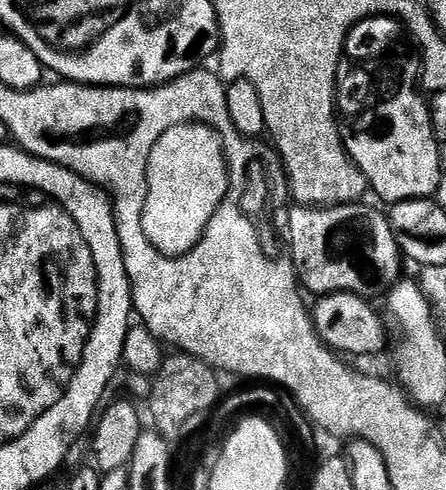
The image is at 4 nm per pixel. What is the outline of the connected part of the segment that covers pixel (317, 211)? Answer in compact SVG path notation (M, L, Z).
M363 201L319 208L296 204L293 205L293 210L291 207L287 211L286 246L290 251L290 261L296 267L296 277L309 295L312 293L312 296L323 296L346 292L347 294L361 294L363 298L372 300L375 299L375 294L387 295L388 291L401 281L402 255L400 246L396 243L396 233L392 230L392 225L388 223L387 213L383 209L375 210L372 206L364 205Z

